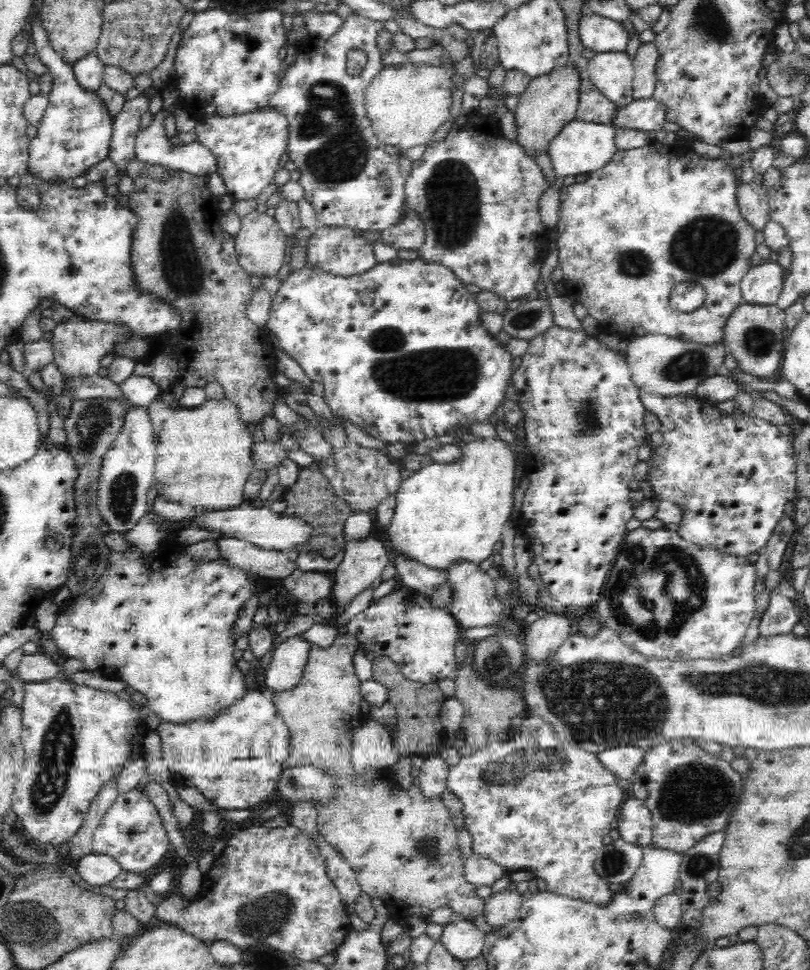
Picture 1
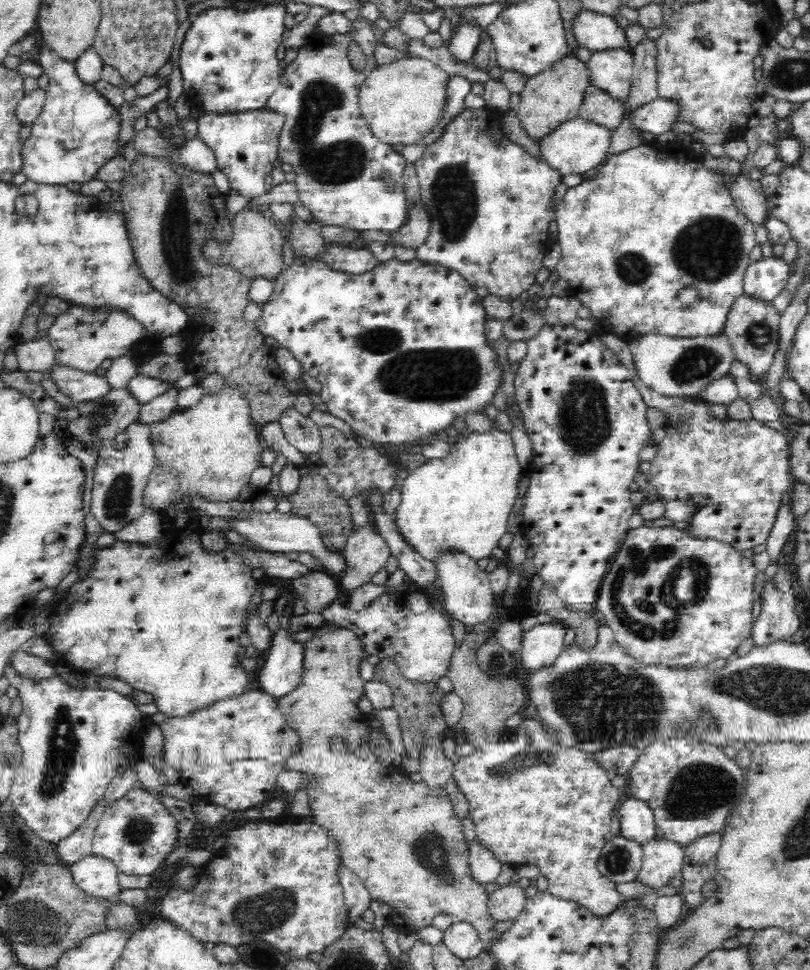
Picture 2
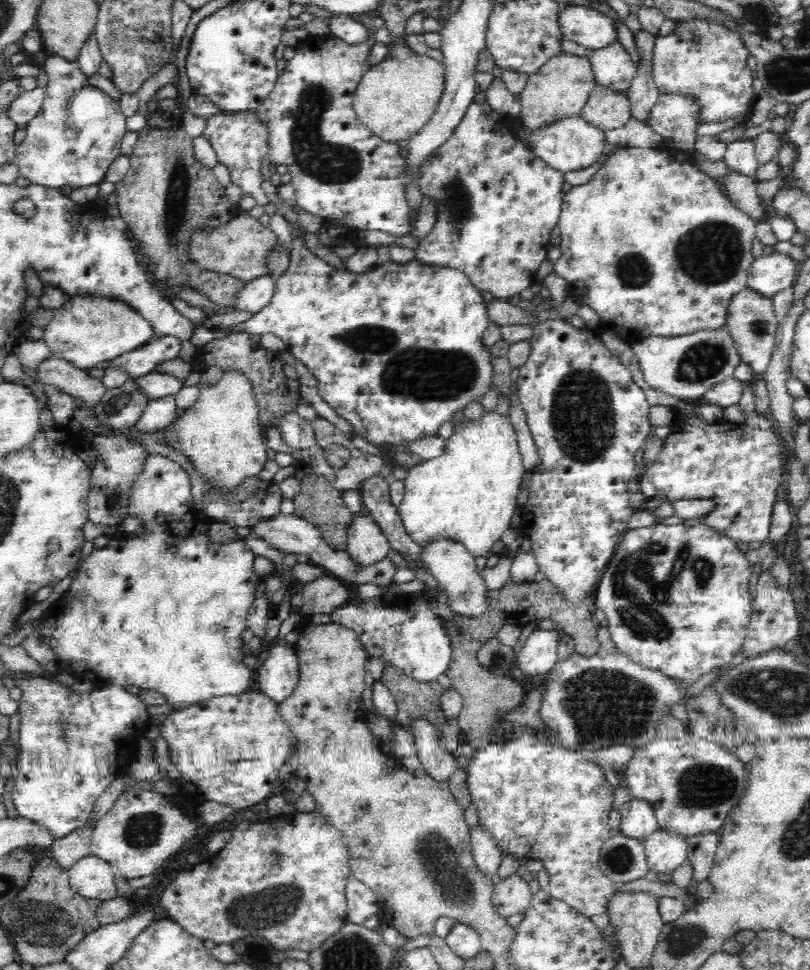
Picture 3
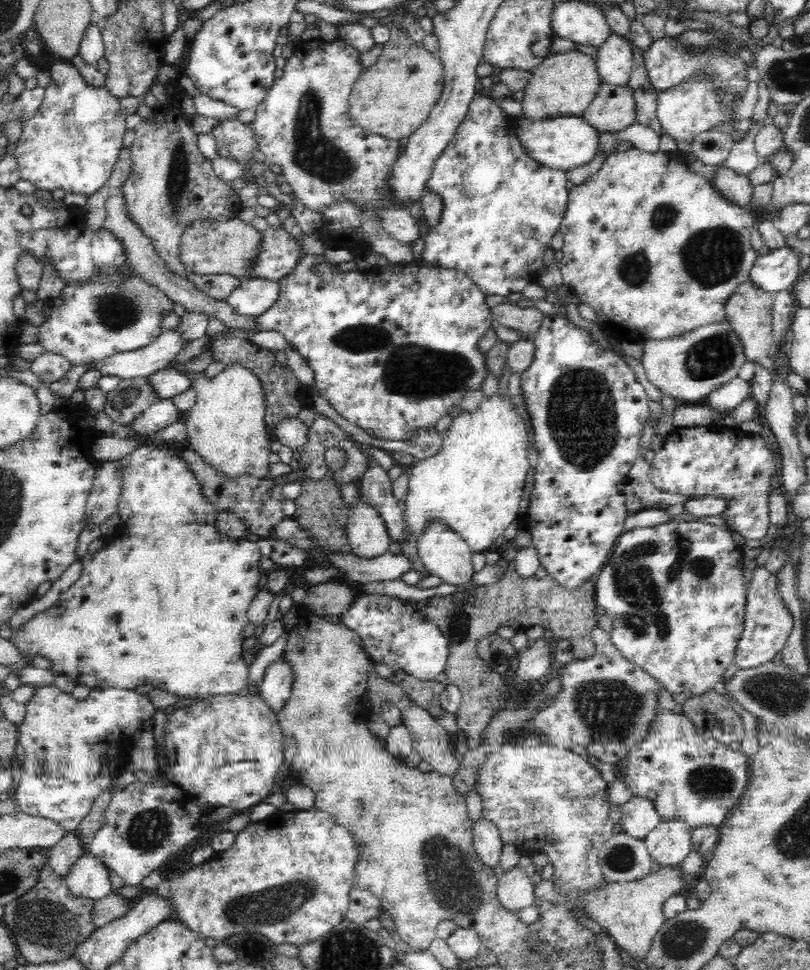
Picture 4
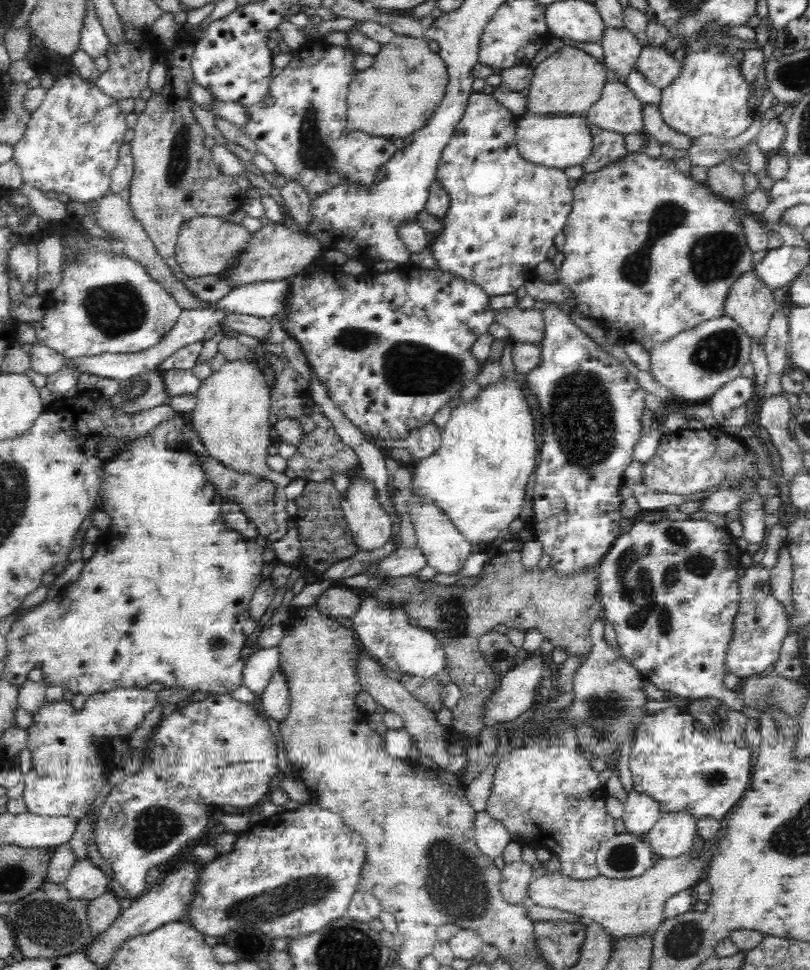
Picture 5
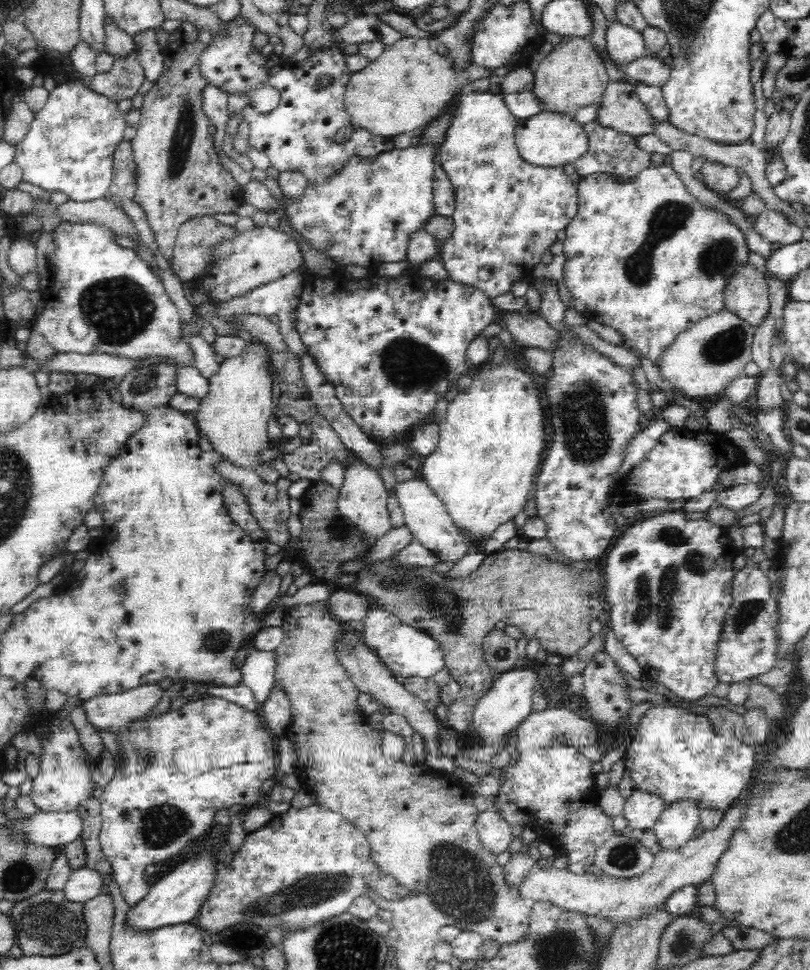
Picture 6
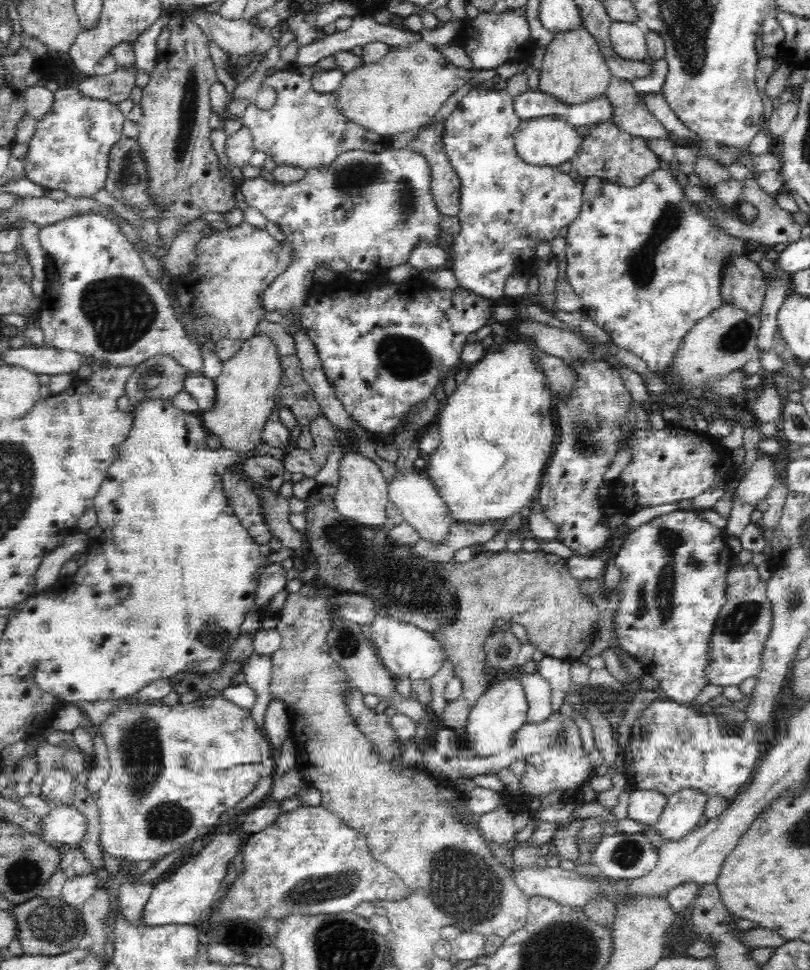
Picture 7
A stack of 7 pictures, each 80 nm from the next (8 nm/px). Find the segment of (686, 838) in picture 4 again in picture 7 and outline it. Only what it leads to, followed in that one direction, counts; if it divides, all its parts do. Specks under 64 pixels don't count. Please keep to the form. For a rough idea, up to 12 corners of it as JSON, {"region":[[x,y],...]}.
{"region":[[680,789],[667,798],[654,828],[679,841],[698,826],[706,795]]}

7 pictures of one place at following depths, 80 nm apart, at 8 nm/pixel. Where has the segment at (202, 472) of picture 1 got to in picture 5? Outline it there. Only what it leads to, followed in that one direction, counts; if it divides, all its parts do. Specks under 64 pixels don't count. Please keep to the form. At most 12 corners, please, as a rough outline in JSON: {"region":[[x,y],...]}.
{"region":[[226,361],[200,380],[189,426],[209,458],[272,471],[262,369]]}

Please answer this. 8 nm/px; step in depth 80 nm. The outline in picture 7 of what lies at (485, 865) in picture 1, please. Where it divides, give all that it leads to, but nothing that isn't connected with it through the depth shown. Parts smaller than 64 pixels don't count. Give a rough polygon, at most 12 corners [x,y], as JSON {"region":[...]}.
{"region":[[506,802],[479,815],[487,843],[506,847],[515,836],[514,811]]}

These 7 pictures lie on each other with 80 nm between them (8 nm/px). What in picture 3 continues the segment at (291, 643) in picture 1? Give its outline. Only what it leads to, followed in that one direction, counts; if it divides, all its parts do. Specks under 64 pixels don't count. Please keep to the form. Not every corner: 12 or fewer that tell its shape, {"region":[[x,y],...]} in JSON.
{"region":[[289,612],[258,669],[256,689],[280,703],[300,678],[296,647],[285,637],[300,623]]}

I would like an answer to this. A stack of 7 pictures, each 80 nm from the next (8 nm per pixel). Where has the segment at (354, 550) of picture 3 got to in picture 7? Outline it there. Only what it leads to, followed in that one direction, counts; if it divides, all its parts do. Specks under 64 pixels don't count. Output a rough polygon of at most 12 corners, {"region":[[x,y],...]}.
{"region":[[353,449],[340,460],[335,507],[347,519],[384,530],[388,484]]}

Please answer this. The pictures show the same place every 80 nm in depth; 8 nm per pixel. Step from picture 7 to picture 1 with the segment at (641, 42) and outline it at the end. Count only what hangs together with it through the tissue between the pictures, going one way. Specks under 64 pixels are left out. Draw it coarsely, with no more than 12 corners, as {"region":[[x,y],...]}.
{"region":[[623,52],[589,60],[592,84],[617,107],[634,100],[633,60]]}

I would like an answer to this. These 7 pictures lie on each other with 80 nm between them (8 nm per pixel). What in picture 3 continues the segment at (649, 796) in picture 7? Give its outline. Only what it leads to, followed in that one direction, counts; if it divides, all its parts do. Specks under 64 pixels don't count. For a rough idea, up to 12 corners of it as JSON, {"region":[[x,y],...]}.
{"region":[[630,798],[619,832],[643,843],[658,830],[648,801]]}

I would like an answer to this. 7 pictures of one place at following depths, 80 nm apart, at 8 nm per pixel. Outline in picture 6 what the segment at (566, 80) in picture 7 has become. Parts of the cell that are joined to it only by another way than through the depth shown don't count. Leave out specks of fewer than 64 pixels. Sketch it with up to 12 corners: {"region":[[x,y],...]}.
{"region":[[589,39],[558,43],[533,74],[546,112],[600,102],[608,74]]}

